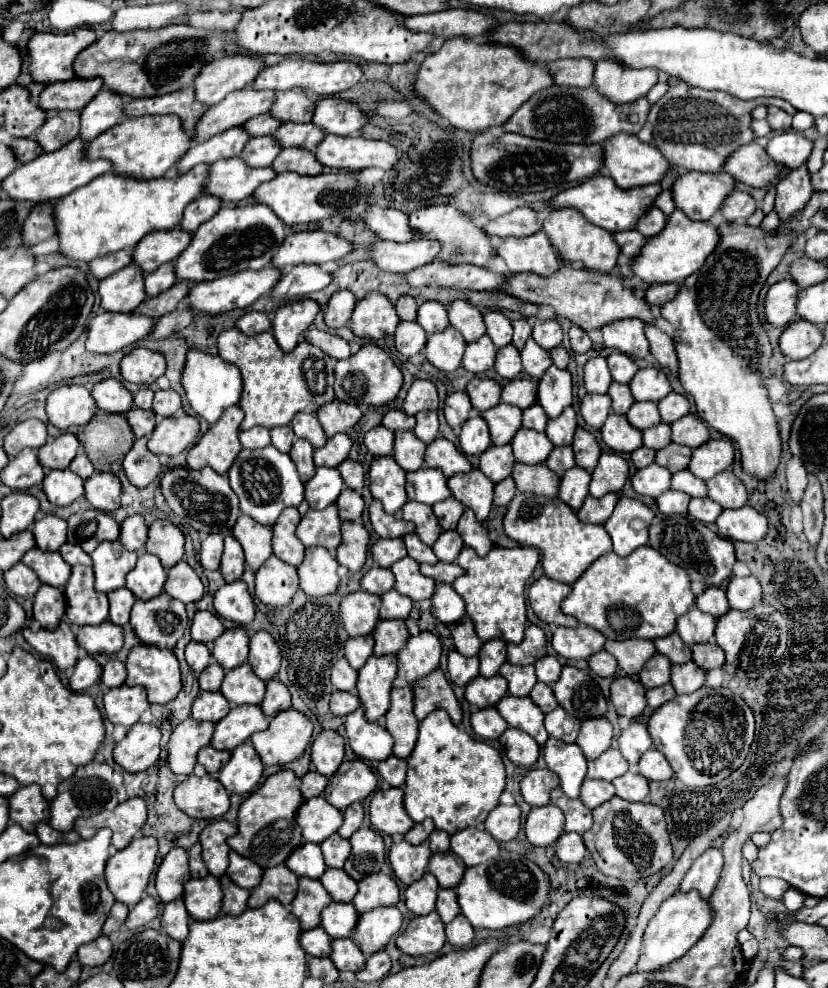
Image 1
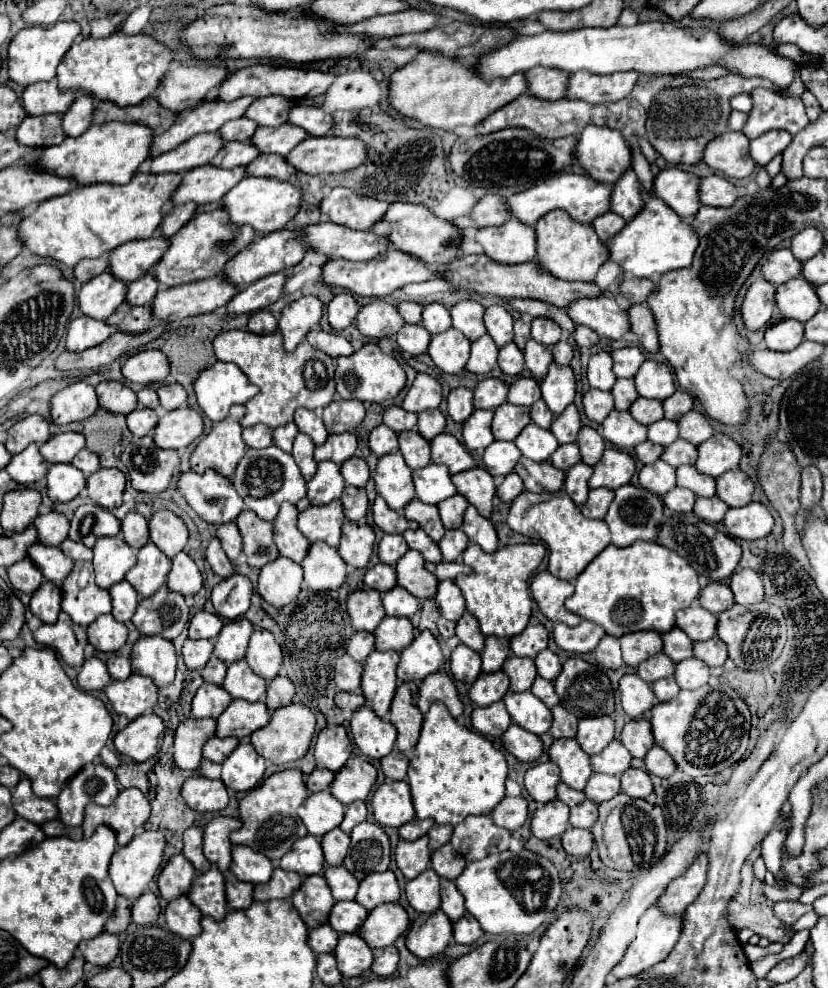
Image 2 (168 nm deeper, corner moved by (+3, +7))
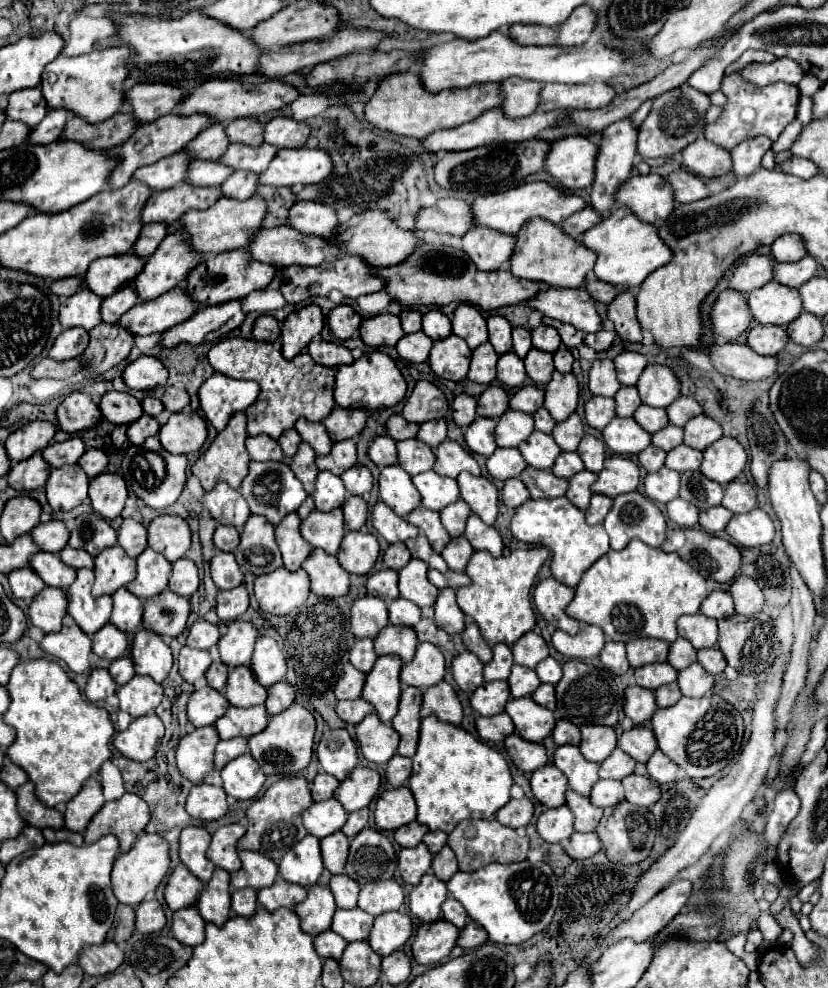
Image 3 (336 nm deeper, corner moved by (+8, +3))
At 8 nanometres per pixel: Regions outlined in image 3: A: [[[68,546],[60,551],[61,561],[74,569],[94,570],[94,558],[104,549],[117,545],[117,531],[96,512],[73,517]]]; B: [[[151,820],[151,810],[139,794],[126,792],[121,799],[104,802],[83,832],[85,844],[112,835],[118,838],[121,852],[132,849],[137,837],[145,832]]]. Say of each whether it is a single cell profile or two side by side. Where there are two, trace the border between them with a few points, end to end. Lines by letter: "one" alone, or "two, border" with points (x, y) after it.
A: two, border (68, 546), (83, 548), (93, 558)
B: one

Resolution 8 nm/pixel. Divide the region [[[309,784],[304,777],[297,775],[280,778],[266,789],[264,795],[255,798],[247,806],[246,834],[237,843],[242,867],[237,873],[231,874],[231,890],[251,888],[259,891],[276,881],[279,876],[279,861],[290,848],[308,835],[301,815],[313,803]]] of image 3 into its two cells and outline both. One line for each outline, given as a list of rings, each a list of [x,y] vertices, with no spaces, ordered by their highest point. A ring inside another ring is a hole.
[[[286,776],[270,785],[264,795],[255,798],[245,810],[247,830],[246,834],[238,840],[237,850],[259,851],[279,864],[284,854],[308,835],[301,815],[313,803],[309,784],[304,777]]]
[[[239,850],[239,859],[242,861],[242,867],[237,873],[231,874],[231,890],[251,888],[259,891],[272,885],[279,876],[278,864],[259,851]]]

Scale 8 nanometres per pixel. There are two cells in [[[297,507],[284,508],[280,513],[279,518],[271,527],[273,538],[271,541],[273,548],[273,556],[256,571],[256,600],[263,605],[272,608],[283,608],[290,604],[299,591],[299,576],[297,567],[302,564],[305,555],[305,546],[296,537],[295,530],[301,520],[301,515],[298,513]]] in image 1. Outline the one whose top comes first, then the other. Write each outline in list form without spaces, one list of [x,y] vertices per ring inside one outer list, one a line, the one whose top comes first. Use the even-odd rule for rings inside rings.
[[[297,507],[284,508],[271,527],[273,555],[295,567],[302,564],[305,555],[305,546],[295,534],[296,527],[301,520],[298,512]]]
[[[276,555],[255,573],[256,600],[272,608],[283,608],[290,604],[299,591],[297,567],[283,562]]]

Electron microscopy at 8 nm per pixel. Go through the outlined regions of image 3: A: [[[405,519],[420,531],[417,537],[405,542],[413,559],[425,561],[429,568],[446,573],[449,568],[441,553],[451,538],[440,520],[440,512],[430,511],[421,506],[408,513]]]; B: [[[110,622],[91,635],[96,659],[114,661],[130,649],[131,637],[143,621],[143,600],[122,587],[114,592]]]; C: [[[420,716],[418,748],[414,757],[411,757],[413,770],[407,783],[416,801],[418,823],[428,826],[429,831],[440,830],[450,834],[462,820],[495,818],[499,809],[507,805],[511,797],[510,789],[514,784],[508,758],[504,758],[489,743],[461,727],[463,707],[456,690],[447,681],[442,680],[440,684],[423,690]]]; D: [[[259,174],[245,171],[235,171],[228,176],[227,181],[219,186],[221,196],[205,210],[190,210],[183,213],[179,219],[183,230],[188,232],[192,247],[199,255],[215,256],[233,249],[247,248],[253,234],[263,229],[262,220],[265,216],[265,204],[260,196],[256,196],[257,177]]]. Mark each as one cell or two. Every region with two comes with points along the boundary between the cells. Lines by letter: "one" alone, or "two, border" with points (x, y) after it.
A: two, border (420, 534), (422, 533), (427, 538), (429, 544), (440, 553)
B: two, border (110, 622), (121, 631), (130, 635)
C: two, border (421, 718), (432, 714), (445, 722), (451, 722), (460, 726)
D: two, border (255, 194), (243, 200), (233, 199), (230, 196), (221, 196)

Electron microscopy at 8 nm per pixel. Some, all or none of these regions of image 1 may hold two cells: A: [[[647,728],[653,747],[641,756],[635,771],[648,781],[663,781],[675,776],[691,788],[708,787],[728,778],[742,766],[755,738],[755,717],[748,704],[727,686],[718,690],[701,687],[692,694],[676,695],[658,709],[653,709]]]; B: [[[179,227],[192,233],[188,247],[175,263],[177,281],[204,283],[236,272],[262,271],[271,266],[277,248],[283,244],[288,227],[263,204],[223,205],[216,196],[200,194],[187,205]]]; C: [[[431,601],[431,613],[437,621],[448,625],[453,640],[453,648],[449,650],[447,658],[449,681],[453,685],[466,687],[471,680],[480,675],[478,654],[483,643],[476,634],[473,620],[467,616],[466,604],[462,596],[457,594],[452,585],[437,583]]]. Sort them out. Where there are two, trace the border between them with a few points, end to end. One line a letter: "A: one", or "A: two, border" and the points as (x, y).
A: two, border (653, 748), (662, 754), (674, 775)
B: two, border (222, 204), (208, 219), (193, 233)
C: two, border (453, 648), (467, 657), (477, 655)

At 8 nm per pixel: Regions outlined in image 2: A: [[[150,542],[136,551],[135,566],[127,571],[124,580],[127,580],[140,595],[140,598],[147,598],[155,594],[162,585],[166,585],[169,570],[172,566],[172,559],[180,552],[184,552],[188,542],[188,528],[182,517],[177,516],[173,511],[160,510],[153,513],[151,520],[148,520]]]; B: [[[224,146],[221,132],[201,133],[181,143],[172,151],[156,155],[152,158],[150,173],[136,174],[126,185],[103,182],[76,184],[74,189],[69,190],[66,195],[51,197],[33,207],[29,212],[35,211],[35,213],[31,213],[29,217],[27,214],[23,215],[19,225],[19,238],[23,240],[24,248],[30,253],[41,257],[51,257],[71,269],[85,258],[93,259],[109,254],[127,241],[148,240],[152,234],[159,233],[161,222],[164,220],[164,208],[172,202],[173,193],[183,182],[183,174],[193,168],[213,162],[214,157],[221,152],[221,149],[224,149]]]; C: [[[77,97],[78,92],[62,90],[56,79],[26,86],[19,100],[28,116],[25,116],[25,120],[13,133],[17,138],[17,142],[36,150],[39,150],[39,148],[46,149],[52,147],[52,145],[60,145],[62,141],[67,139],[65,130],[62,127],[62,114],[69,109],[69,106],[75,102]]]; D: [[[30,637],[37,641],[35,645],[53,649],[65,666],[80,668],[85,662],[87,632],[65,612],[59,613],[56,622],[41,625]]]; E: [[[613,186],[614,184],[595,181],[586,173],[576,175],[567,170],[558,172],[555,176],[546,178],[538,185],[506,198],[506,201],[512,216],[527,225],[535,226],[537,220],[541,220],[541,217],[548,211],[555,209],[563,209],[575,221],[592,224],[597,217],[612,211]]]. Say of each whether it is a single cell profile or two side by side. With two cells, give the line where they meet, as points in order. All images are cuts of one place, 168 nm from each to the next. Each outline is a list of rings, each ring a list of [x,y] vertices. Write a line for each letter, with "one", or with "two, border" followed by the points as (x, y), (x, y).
A: two, border (150, 542), (161, 551), (171, 559)
B: two, border (150, 172), (180, 172), (182, 174)
C: two, border (61, 114), (59, 112), (50, 112), (28, 116)
D: one
E: one

